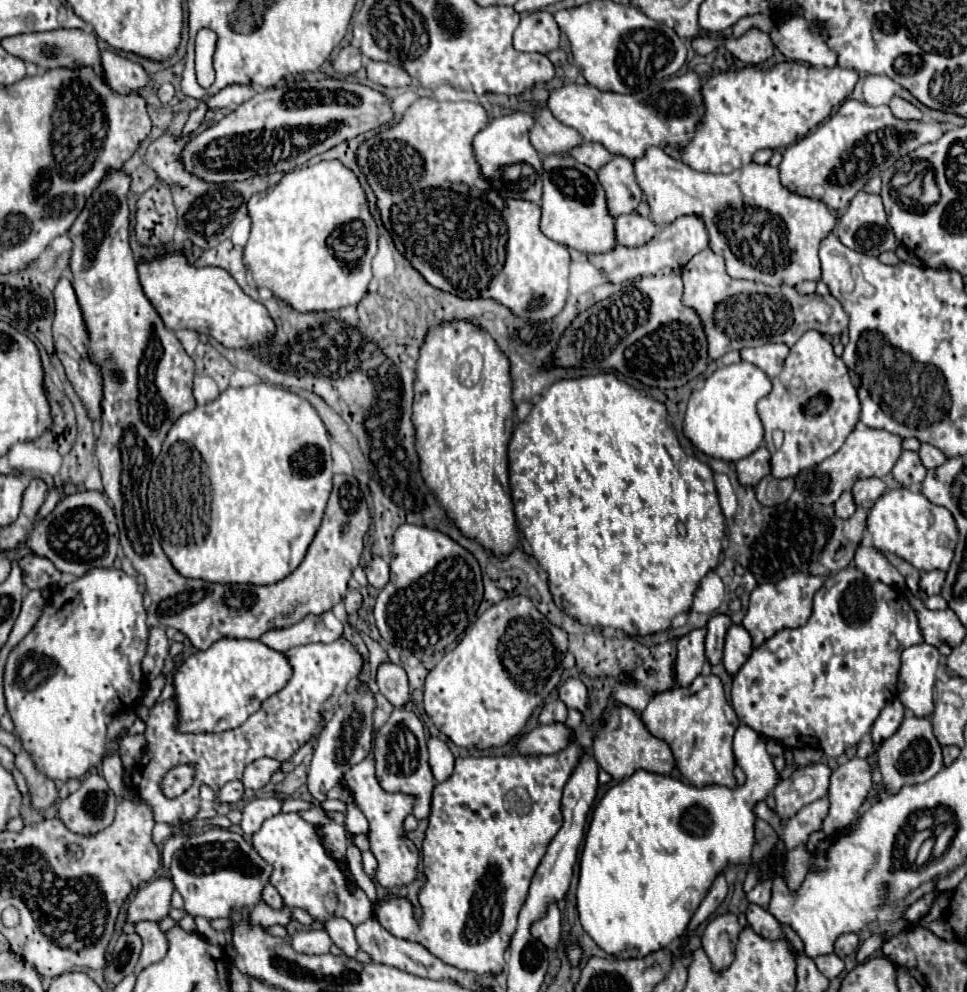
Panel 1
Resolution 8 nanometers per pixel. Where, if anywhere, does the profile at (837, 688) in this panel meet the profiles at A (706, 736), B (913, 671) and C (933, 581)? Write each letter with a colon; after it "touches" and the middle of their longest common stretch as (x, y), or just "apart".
A: touches (734, 712)
B: touches (899, 664)
C: apart

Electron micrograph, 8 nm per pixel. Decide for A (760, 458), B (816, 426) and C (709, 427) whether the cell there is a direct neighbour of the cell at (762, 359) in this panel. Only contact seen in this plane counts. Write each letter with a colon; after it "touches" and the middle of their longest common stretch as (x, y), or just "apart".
A: apart
B: touches (782, 364)
C: touches (757, 367)

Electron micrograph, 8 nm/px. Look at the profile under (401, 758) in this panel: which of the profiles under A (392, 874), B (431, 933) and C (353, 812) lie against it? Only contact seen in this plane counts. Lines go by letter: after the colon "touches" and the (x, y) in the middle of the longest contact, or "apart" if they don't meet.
A: touches (389, 791)
B: touches (431, 799)
C: apart

